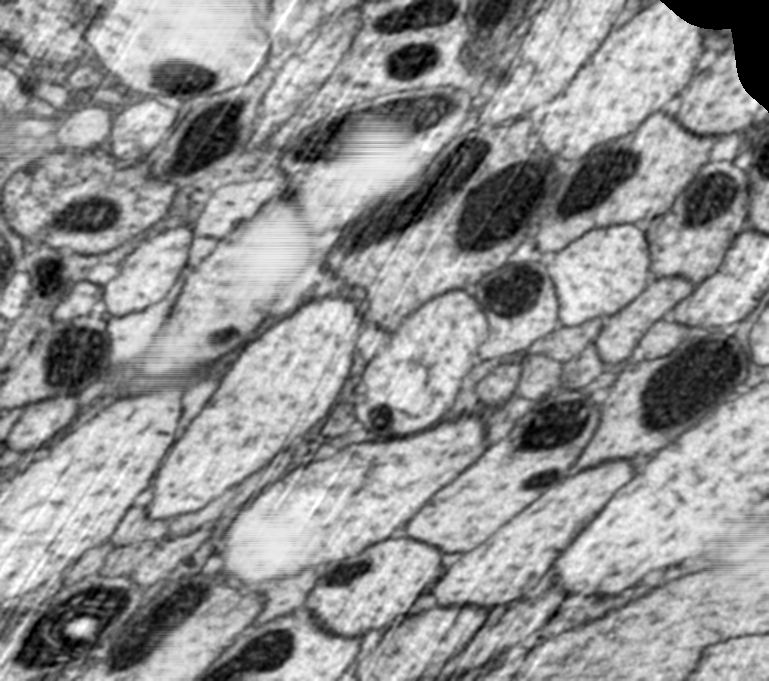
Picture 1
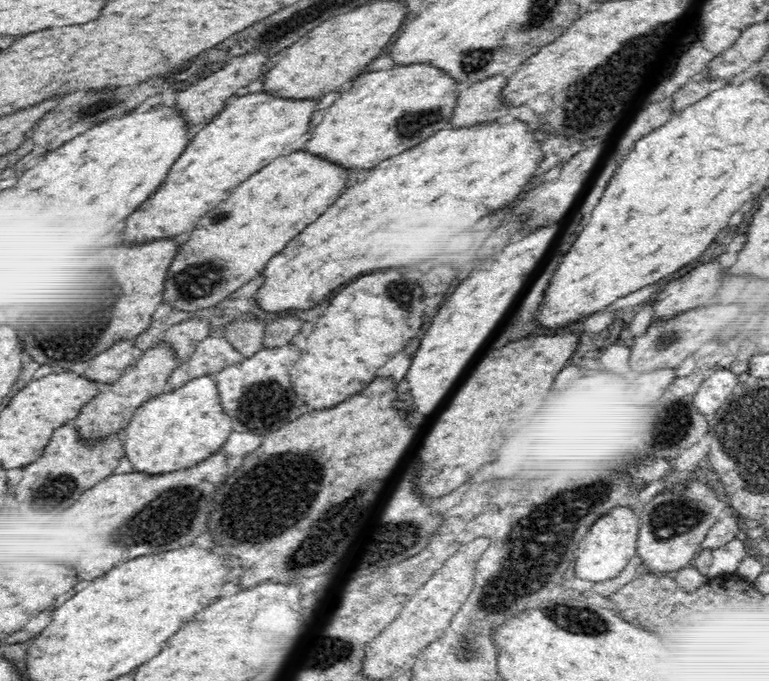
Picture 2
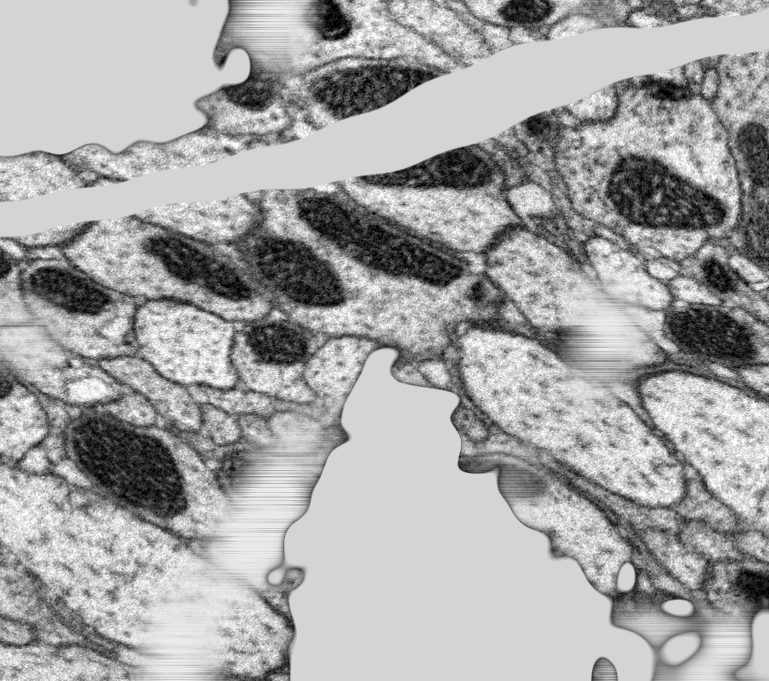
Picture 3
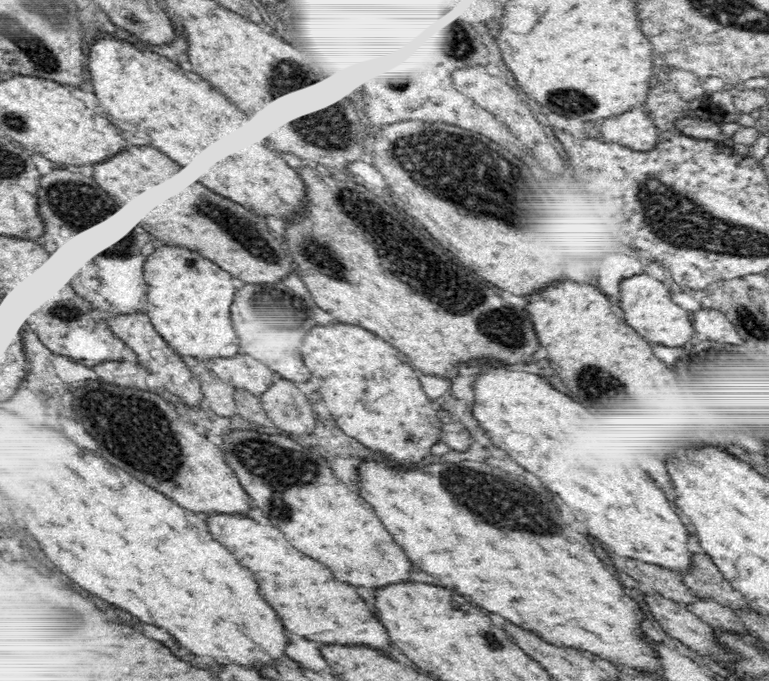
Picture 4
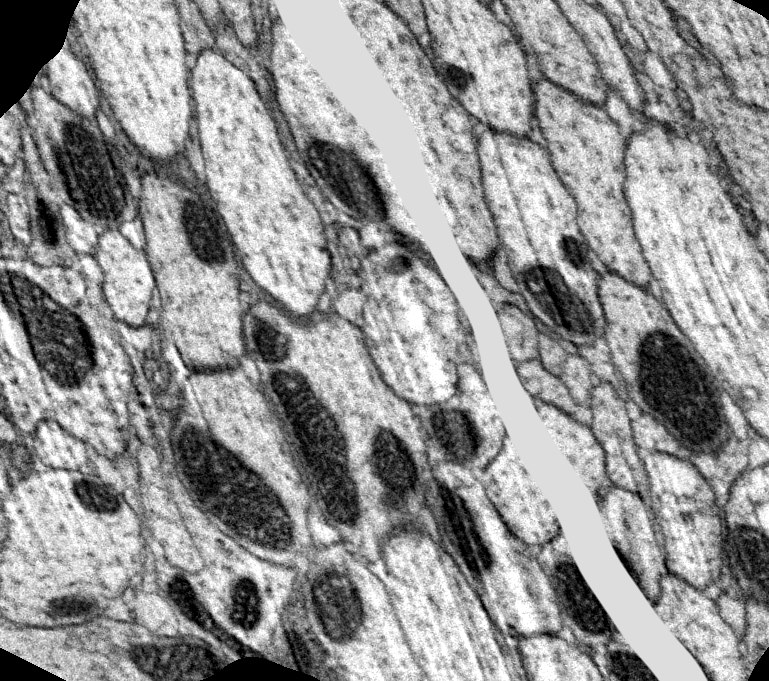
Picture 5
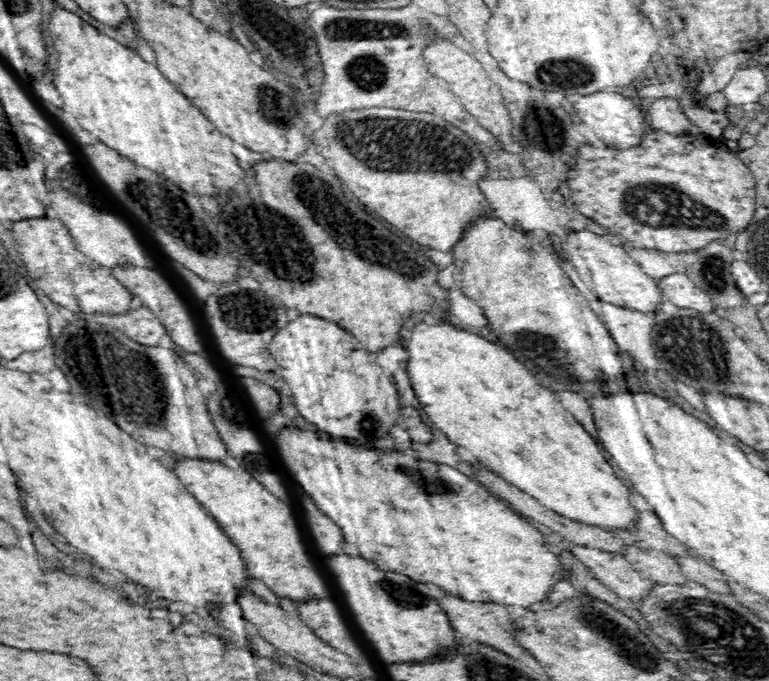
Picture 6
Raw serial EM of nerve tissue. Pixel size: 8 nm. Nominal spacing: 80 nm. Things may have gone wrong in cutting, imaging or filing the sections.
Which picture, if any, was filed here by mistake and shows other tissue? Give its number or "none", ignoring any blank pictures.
none

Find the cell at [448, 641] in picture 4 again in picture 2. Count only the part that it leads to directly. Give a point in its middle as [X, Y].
[387, 111]

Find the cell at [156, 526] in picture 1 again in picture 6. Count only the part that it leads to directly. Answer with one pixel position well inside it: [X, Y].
[651, 536]

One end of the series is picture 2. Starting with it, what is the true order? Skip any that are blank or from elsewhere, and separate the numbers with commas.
2, 1, 6, 3, 5, 4

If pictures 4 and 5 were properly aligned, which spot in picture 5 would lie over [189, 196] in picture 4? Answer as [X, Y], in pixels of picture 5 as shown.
[483, 571]

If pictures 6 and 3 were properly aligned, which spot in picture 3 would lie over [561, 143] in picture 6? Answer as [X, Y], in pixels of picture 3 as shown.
[554, 139]

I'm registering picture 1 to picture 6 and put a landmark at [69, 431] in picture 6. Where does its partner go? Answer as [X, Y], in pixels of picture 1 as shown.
[729, 438]

